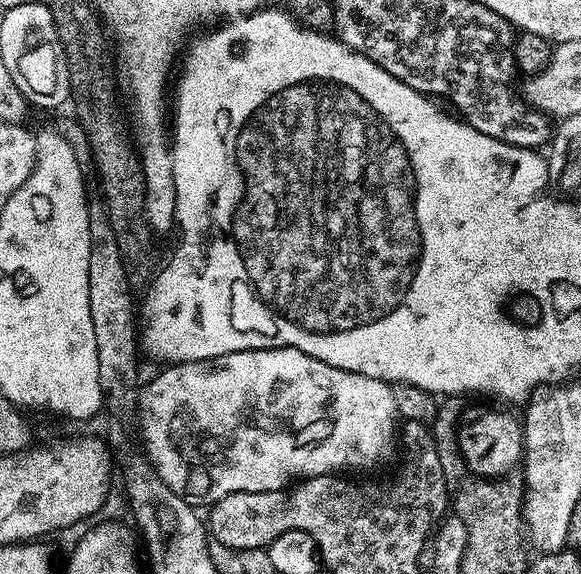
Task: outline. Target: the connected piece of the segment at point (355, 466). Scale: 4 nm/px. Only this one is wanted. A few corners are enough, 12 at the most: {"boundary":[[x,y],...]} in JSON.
{"boundary":[[293,347],[163,368],[156,472],[193,504],[372,467],[392,387]]}

